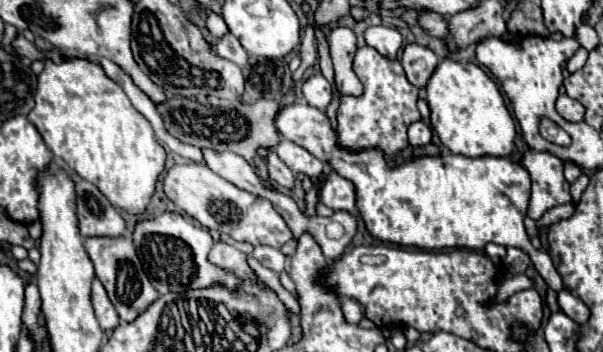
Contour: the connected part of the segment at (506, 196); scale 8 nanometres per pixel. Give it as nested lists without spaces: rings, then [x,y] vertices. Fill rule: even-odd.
[[[301,102],[281,108],[275,118],[275,126],[281,138],[287,138],[303,146],[323,164],[331,166],[331,170],[335,170],[337,174],[353,182],[355,192],[357,192],[357,212],[363,218],[371,236],[381,238],[383,242],[425,248],[425,250],[441,250],[441,248],[481,250],[489,242],[495,242],[501,246],[517,246],[529,252],[534,268],[543,276],[549,288],[556,292],[565,288],[563,279],[557,274],[550,255],[533,248],[525,226],[523,226],[523,220],[527,216],[529,196],[531,196],[531,180],[523,166],[513,164],[507,158],[493,158],[493,156],[467,158],[467,156],[459,156],[451,152],[443,152],[441,156],[421,156],[421,158],[405,160],[401,166],[393,166],[383,156],[383,150],[375,150],[375,148],[343,150],[343,146],[339,146],[335,130],[331,128],[327,114]]]

